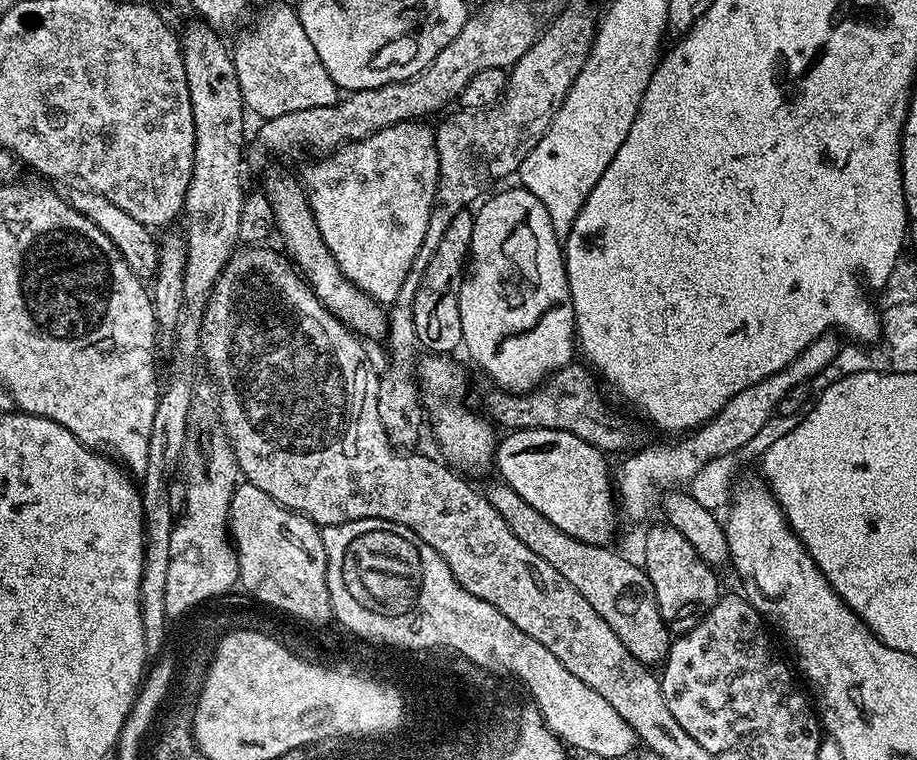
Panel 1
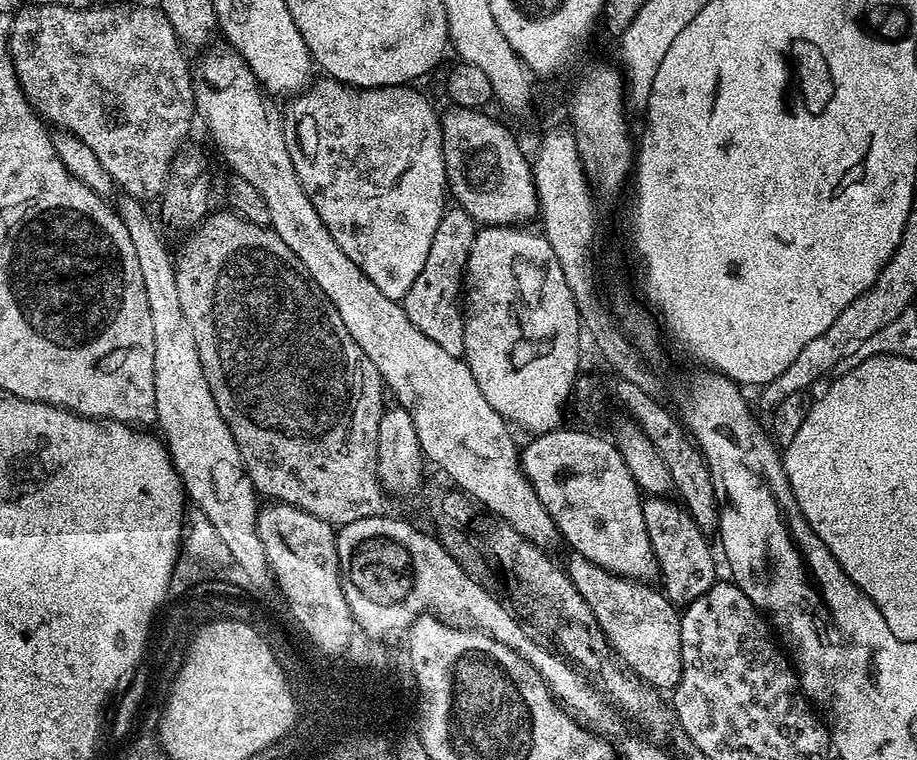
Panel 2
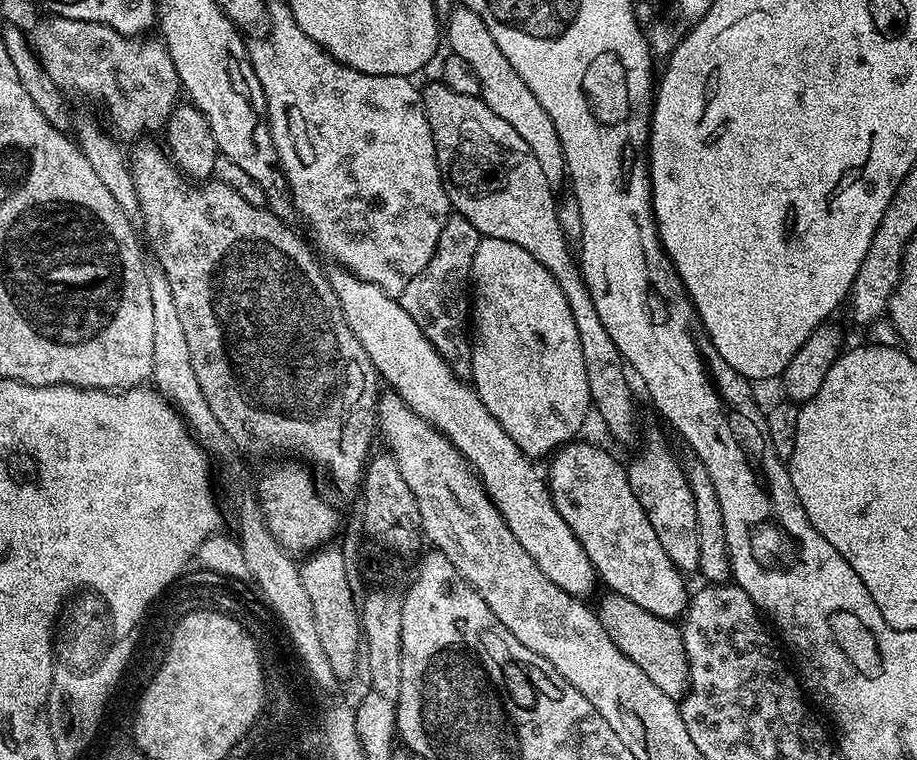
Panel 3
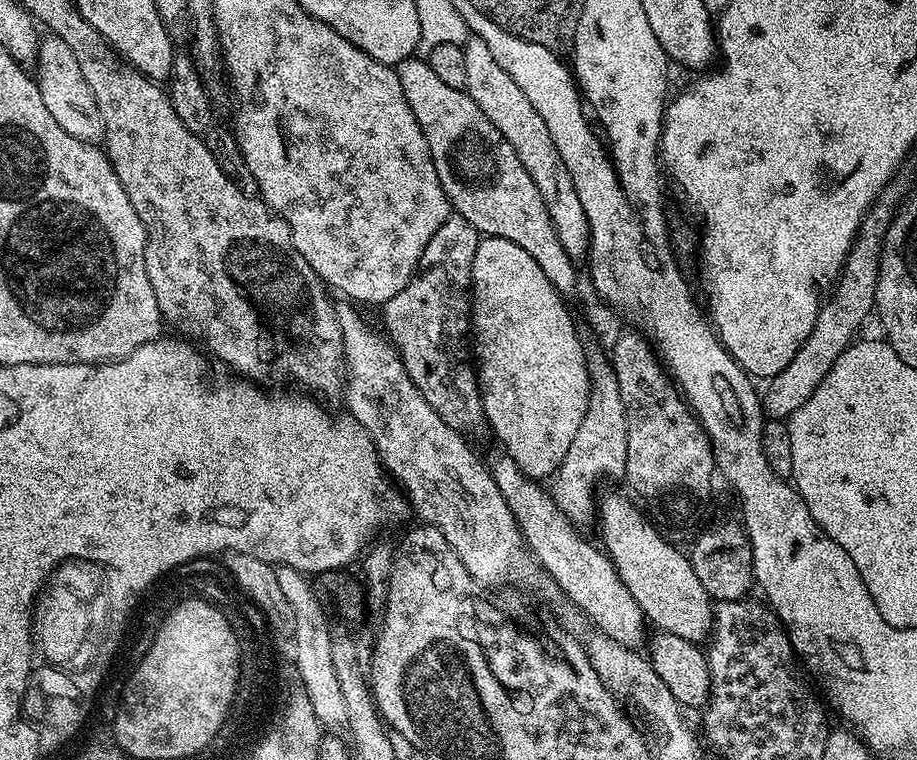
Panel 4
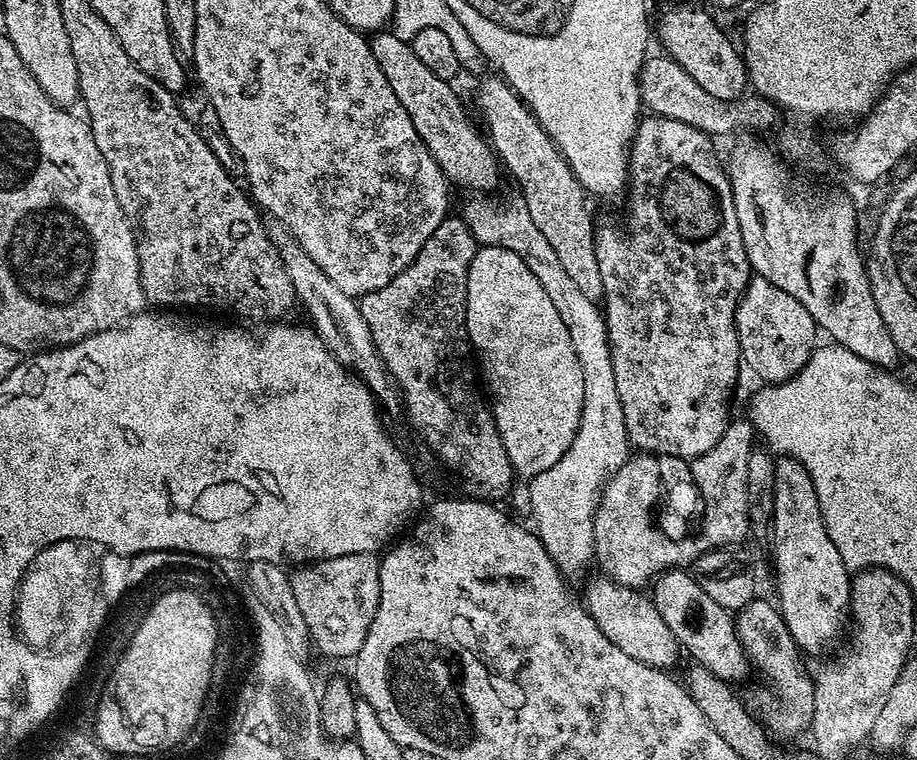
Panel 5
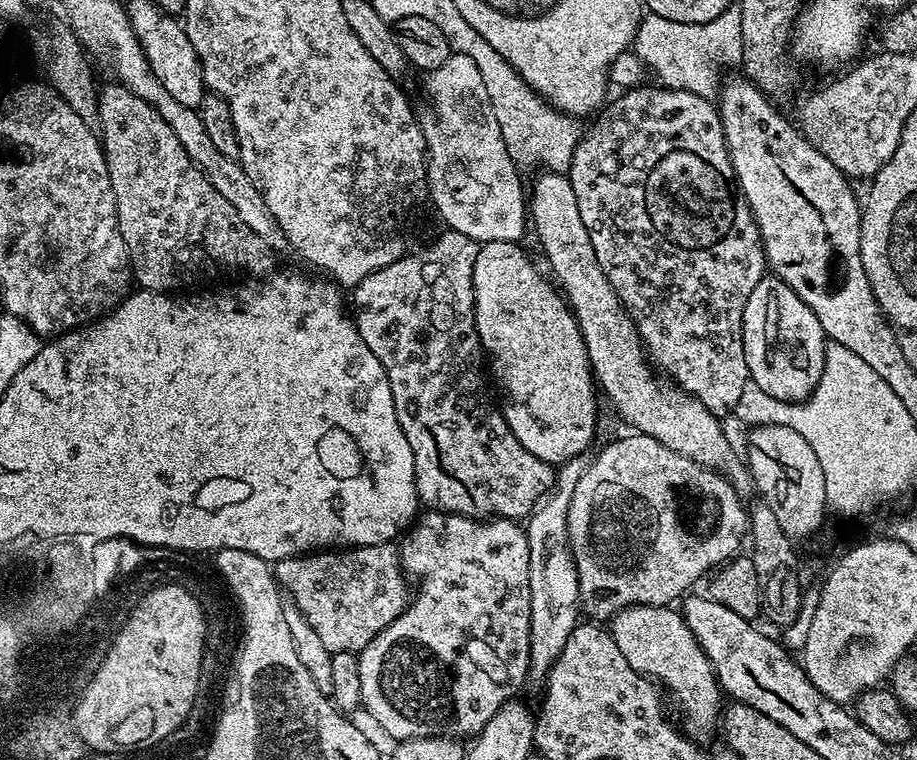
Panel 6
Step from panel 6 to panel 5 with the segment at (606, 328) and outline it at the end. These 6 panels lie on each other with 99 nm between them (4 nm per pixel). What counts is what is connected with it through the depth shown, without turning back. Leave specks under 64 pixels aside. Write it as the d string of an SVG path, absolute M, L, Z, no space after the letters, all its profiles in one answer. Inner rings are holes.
M491 75L477 86L476 104L488 123L486 136L492 150L502 161L507 175L509 172L520 183L519 191L530 210L530 218L534 218L534 226L538 226L538 230L542 230L542 234L550 241L550 246L554 246L554 254L558 254L566 274L570 274L586 298L599 301L604 295L604 287L602 274L598 271L594 223L588 213L589 197L556 144L532 117L532 111L524 105L520 95L503 76Z

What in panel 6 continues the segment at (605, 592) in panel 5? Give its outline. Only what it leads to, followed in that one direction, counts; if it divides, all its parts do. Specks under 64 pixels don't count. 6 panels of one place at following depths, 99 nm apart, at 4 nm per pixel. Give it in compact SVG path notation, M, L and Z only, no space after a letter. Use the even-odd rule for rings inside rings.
M639 604L623 608L612 617L610 631L614 642L618 642L618 650L622 650L626 662L630 662L634 670L659 682L666 692L668 687L667 695L670 700L672 695L673 702L680 704L680 712L684 715L682 728L691 739L704 742L715 728L717 731L722 720L721 686L710 666L710 658L706 658L690 626L686 626L683 615L675 607Z

